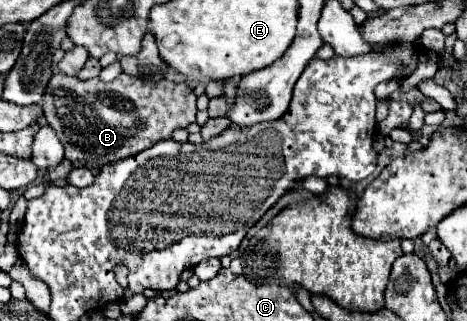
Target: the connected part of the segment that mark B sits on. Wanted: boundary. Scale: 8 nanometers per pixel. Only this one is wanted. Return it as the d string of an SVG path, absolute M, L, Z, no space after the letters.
M56 71L42 97L48 125L56 131L74 167L100 171L102 165L132 157L158 141L170 139L174 129L186 129L196 121L196 95L184 83L146 81L122 73L112 83L100 79L82 81Z

